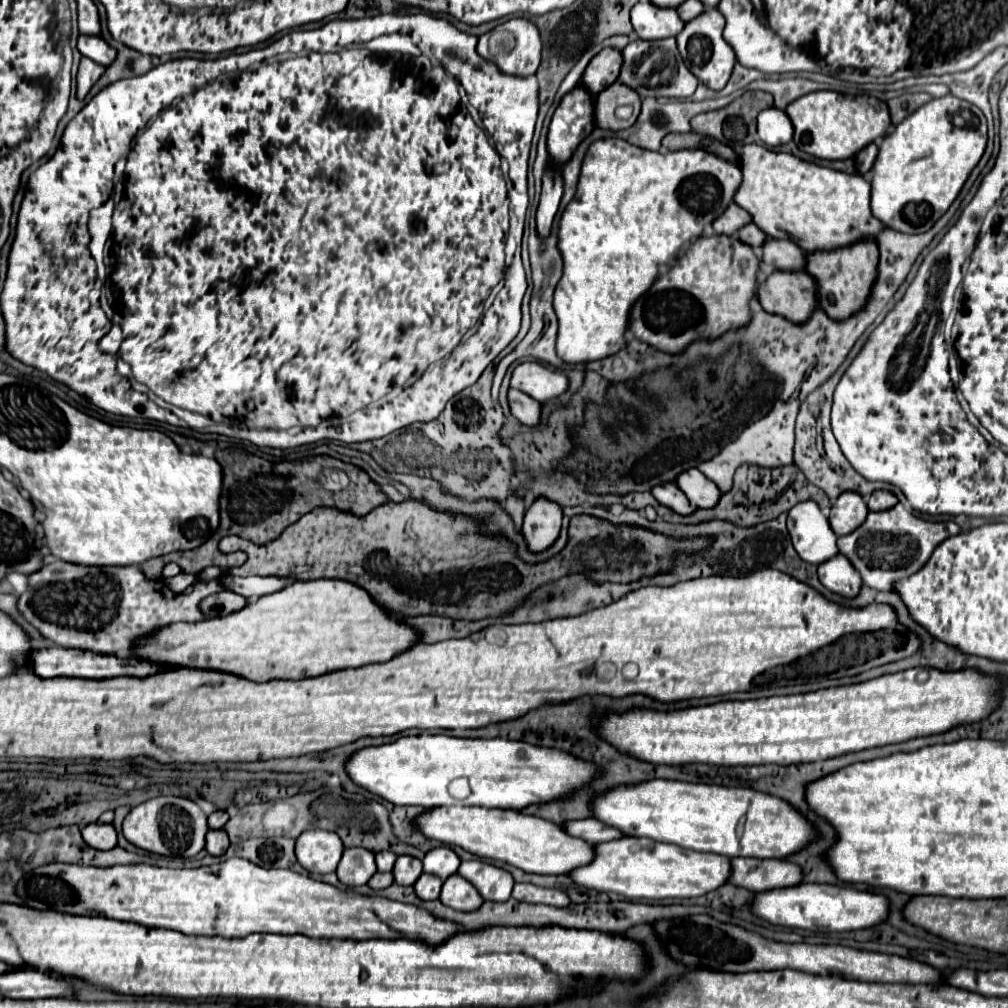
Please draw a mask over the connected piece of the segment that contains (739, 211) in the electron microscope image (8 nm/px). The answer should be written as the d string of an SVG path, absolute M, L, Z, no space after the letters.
M732 204L720 218L716 218L714 230L718 234L738 234L738 230L746 224L752 224L752 218L748 216L748 212L738 204Z

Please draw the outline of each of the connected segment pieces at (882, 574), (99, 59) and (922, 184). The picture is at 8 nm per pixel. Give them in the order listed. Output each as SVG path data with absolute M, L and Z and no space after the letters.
M896 504L892 510L870 512L860 528L838 538L838 548L860 572L866 586L874 590L894 590L898 580L912 576L928 562L938 544L958 534L960 528L954 522L928 522L908 512L902 504Z
M80 36L78 38L78 50L82 56L94 60L100 66L110 66L116 60L116 50L108 46L108 42L100 36Z
M952 94L920 106L880 144L872 178L872 214L898 232L928 232L958 198L986 142L986 118L976 106Z

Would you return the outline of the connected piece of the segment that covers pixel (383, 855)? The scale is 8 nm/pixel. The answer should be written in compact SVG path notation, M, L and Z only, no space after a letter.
M378 852L378 854L376 854L378 872L392 872L394 860L396 860L396 854L394 854L394 852Z

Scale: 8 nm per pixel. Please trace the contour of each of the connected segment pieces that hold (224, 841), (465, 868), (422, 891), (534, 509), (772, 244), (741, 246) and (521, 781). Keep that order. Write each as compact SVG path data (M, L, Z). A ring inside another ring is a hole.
M210 830L206 834L206 850L212 856L222 856L228 850L228 834L226 830Z
M470 860L470 862L462 862L458 868L458 874L462 878L466 878L484 900L492 900L492 902L506 902L510 898L514 880L512 876L496 866L484 864L480 860Z
M422 874L414 884L414 890L420 900L436 900L440 894L440 888L442 888L442 880L432 874Z
M544 496L536 498L524 516L524 536L534 552L546 550L558 538L562 524L562 508Z
M768 238L764 244L764 254L762 254L764 264L772 264L776 270L804 270L808 262L808 254L796 246L796 242L788 240L776 240Z
M702 236L688 248L678 264L668 274L660 276L654 286L634 304L630 314L630 330L638 340L668 354L680 354L692 342L716 340L728 330L740 330L752 320L750 300L756 298L758 270L760 258L738 236Z
M438 734L402 736L396 742L382 746L366 746L356 750L344 764L350 780L396 804L396 806L486 806L486 808L512 808L520 810L528 804L548 802L572 794L574 788L598 776L598 768L584 760L564 754L560 750L544 750L526 742L492 738L452 738ZM454 778L468 778L472 794L466 800L456 800L448 794L448 784Z

